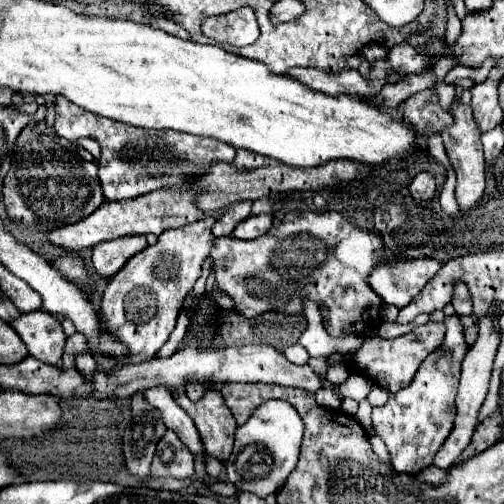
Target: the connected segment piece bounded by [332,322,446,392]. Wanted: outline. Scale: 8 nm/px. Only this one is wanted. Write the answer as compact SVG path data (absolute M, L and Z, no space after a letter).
M428 322L424 326L418 326L414 328L412 332L404 334L404 336L398 336L394 340L384 340L384 338L370 338L364 342L364 346L352 354L352 356L340 356L340 354L334 354L332 360L344 360L360 372L364 376L368 376L376 386L388 390L388 392L398 392L402 388L406 388L414 374L418 372L420 364L426 360L428 354L432 354L434 350L438 350L444 342L444 334L446 334L446 326L440 322Z

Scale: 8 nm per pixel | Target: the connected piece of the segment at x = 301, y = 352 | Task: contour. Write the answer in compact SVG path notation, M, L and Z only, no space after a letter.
M296 344L296 346L290 346L288 350L284 350L284 356L292 362L292 364L298 364L298 366L304 366L304 364L308 364L308 360L310 360L310 356L308 356L308 352L306 352L306 348L302 348L300 344Z

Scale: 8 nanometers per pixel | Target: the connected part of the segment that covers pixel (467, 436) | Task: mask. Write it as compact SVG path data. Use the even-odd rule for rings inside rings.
M484 316L480 322L480 334L474 346L470 346L468 354L464 356L462 362L462 376L460 376L460 386L458 386L458 394L456 394L456 420L454 420L454 428L450 432L450 436L446 438L446 442L442 444L442 448L438 450L436 458L434 458L434 466L438 468L450 468L452 464L456 464L460 460L460 454L464 452L464 448L470 444L472 434L478 426L478 412L480 406L488 394L488 382L490 382L490 372L492 372L492 364L494 364L494 356L500 344L500 334L494 332L492 326L492 318Z

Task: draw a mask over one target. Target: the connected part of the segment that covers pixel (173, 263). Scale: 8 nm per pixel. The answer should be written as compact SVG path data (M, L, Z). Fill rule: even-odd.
M207 217L186 228L162 232L154 246L148 246L136 254L136 258L130 258L124 270L120 270L108 282L100 302L102 320L110 334L128 346L130 354L126 358L96 358L100 360L102 370L112 370L114 366L132 362L146 362L162 348L162 344L166 344L170 332L176 326L182 302L192 290L194 282L200 278L202 262L210 256L214 240L210 230L215 222L215 218Z

